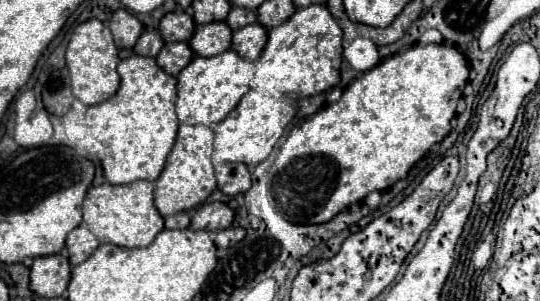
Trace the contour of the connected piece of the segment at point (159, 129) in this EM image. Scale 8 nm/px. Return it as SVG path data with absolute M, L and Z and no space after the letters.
M130 56L118 64L120 88L118 92L102 104L90 106L86 116L78 120L78 116L64 116L64 130L70 140L70 146L82 156L92 161L92 154L100 158L104 166L104 176L110 184L130 184L136 180L156 180L164 170L168 152L172 152L172 144L176 144L178 132L178 116L176 116L176 98L178 98L178 80L176 76L164 72L154 58L150 56Z

